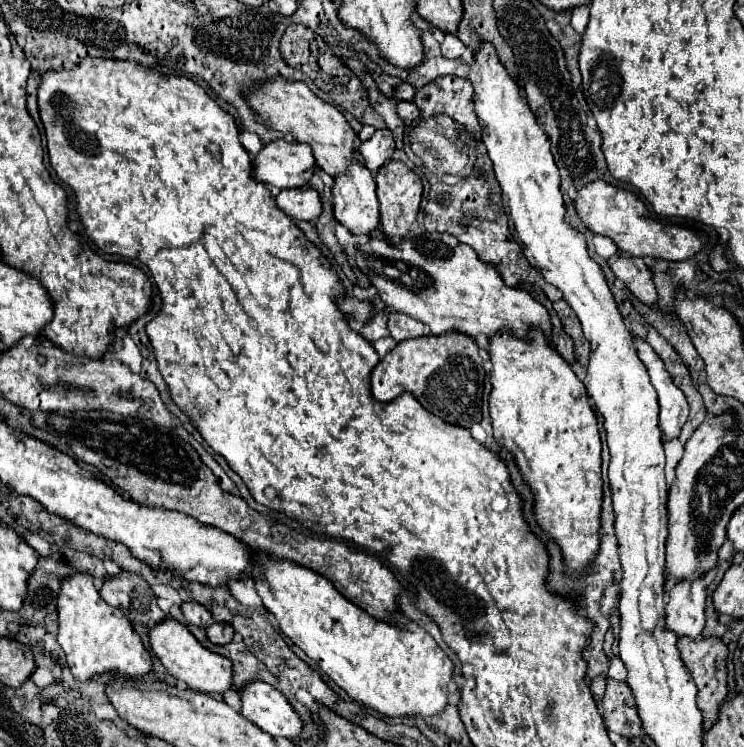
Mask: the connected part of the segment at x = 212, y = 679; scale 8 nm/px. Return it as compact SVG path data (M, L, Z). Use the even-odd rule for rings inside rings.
M166 618L164 622L160 622L158 626L150 628L150 646L152 652L160 658L160 662L166 666L166 670L176 678L188 684L188 688L192 690L202 690L208 694L220 694L224 696L228 690L232 690L232 662L220 654L210 652L208 648L204 648L192 634L190 630L172 620Z

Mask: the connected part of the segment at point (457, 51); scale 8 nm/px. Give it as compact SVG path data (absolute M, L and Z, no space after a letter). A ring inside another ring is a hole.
M446 34L446 38L444 38L444 42L440 44L440 48L442 48L442 54L446 56L446 58L458 58L458 56L462 56L464 52L466 52L466 46L460 42L460 38L456 38L454 34Z

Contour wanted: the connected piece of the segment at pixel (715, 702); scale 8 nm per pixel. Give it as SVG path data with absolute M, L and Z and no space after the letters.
M680 636L678 638L678 650L682 654L682 660L686 662L696 688L698 688L698 708L704 716L704 730L708 730L718 716L720 704L728 696L728 668L726 668L726 656L728 656L728 646L722 642L718 636L702 636L702 638L690 638L690 636Z

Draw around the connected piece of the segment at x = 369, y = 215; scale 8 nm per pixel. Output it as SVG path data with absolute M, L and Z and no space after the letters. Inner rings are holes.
M354 164L344 176L334 178L334 216L336 220L356 236L370 236L380 226L380 204L376 196L376 182L368 168Z

